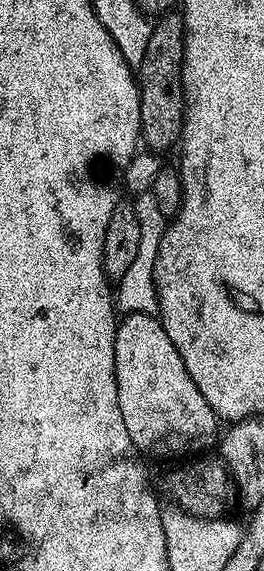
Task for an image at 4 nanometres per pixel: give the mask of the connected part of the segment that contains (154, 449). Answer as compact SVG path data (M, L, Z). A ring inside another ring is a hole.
M128 312L116 323L115 381L117 382L117 402L121 402L121 418L125 418L125 427L129 430L129 438L133 438L136 453L147 458L150 456L187 456L183 458L191 458L196 454L206 453L203 452L206 448L214 449L216 447L221 436L221 421L209 406L209 402L205 402L205 394L201 394L201 390L197 390L193 378L189 378L189 370L185 370L185 362L181 362L181 354L177 354L177 346L173 346L173 342L169 342L169 334L165 334L165 326L158 315L149 312Z

